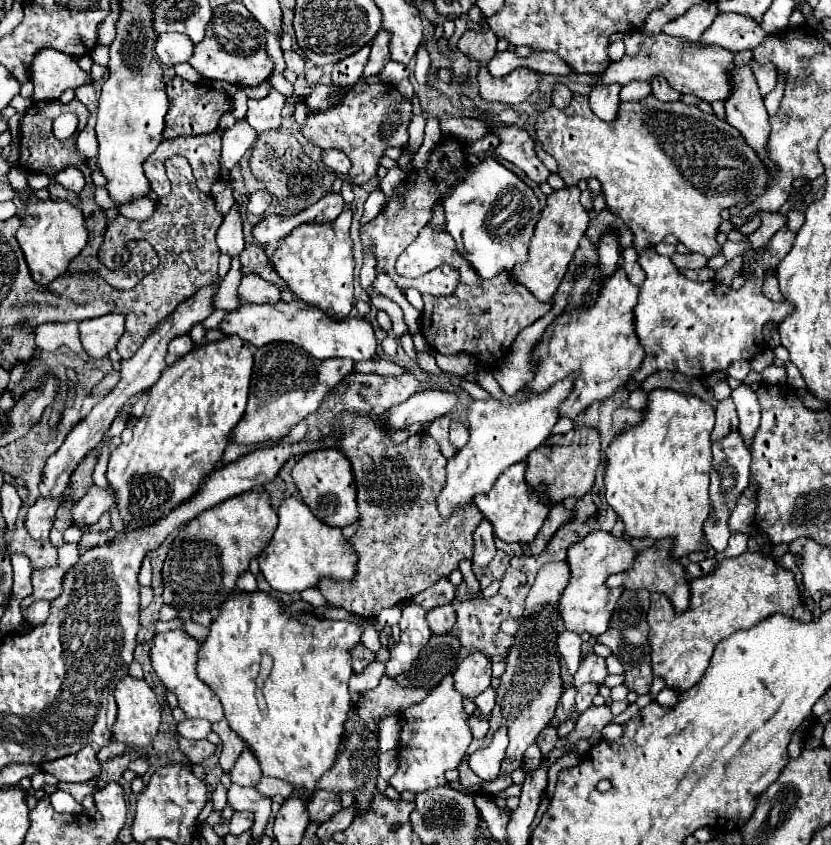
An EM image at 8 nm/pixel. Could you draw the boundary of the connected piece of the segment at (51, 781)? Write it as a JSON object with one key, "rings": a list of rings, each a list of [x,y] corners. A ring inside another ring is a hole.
{"rings":[[[37,771],[37,773],[31,777],[31,787],[33,787],[33,789],[41,789],[41,787],[45,787],[45,785],[57,787],[57,777],[53,777],[53,775],[49,775],[49,773]]]}

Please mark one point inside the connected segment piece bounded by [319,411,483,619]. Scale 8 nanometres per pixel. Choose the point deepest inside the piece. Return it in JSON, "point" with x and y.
{"point":[404,546]}

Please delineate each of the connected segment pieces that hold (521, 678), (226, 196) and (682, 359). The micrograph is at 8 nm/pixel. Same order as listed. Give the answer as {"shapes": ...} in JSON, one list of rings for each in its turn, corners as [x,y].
{"shapes":[[[[545,605],[539,613],[531,615],[531,617],[525,617],[521,623],[519,623],[519,631],[515,633],[515,639],[513,639],[513,645],[509,647],[509,657],[505,659],[505,673],[501,675],[501,685],[497,689],[497,697],[495,697],[495,707],[491,711],[491,717],[489,717],[489,729],[485,739],[476,740],[473,739],[472,742],[475,742],[475,746],[484,746],[486,745],[486,740],[488,736],[493,735],[501,725],[507,725],[509,729],[509,749],[505,753],[505,759],[501,763],[501,773],[497,775],[497,779],[493,781],[483,781],[479,778],[467,765],[467,761],[463,759],[463,763],[459,765],[458,771],[461,773],[461,785],[469,787],[471,791],[475,793],[485,793],[485,795],[495,795],[503,789],[507,789],[511,785],[511,771],[519,769],[521,763],[523,763],[523,753],[525,749],[535,743],[537,735],[549,725],[549,721],[553,719],[555,715],[555,707],[563,695],[563,681],[561,681],[561,665],[559,665],[559,653],[557,653],[557,635],[559,635],[559,627],[561,625],[561,617],[557,617],[557,605]]],[[[225,189],[225,191],[219,193],[219,195],[215,195],[213,201],[215,201],[215,209],[217,209],[221,215],[227,215],[229,209],[231,209],[231,205],[235,203],[235,201],[233,201],[233,195],[231,195],[229,189]]],[[[783,227],[769,239],[769,249],[757,263],[753,263],[753,253],[749,253],[745,265],[753,269],[755,281],[745,281],[739,291],[729,285],[719,287],[715,281],[689,281],[669,257],[661,257],[653,249],[641,251],[639,265],[645,271],[645,283],[641,285],[641,297],[635,307],[635,331],[645,349],[645,359],[641,369],[633,373],[633,381],[643,383],[651,373],[663,369],[679,371],[689,377],[703,377],[727,369],[737,359],[751,361],[765,347],[761,333],[763,325],[769,321],[781,323],[793,311],[789,301],[769,301],[761,291],[765,271],[779,265],[789,253],[793,241],[795,233]]]]}

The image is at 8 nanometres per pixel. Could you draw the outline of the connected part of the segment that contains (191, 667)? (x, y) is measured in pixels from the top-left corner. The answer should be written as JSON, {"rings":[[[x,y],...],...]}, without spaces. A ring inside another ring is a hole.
{"rings":[[[175,629],[175,631],[165,631],[165,633],[157,633],[151,641],[151,665],[157,673],[157,677],[163,681],[163,685],[173,691],[179,699],[179,707],[185,711],[187,717],[191,719],[207,719],[211,723],[221,721],[223,719],[223,705],[219,701],[219,697],[197,677],[197,651],[199,651],[199,643],[189,637],[183,629]]]}

